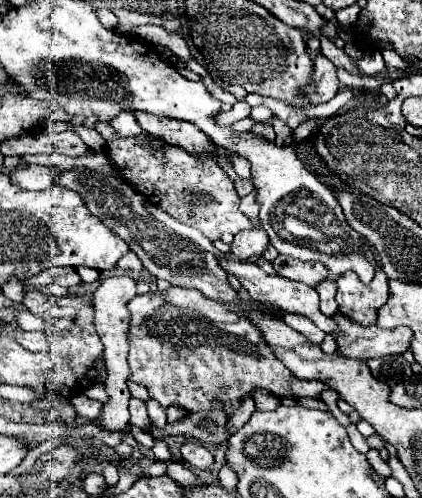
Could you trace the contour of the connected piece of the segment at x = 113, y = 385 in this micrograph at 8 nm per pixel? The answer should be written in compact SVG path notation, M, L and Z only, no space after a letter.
M110 276L106 280L102 280L102 284L98 286L98 290L94 292L94 324L98 330L98 336L102 338L104 344L104 358L106 358L106 392L110 396L108 404L104 404L104 410L100 414L100 424L106 430L120 430L128 424L130 412L128 412L128 400L130 400L130 392L128 392L128 378L130 378L130 368L126 362L126 354L128 354L128 322L130 322L130 312L126 308L126 304L136 296L136 280L130 276Z

